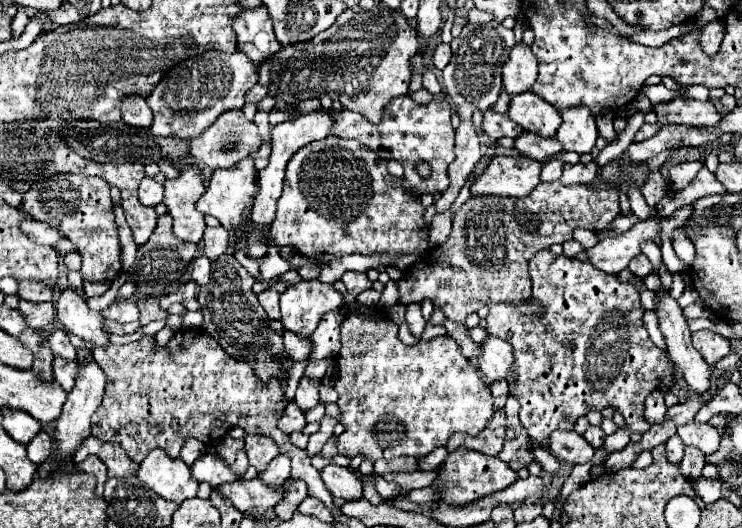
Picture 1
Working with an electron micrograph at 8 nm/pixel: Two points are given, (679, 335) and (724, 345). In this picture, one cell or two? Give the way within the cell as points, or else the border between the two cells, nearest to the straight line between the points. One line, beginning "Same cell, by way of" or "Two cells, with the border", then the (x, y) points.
Two cells, with the border (691, 334), (691, 341), (694, 345), (694, 348), (696, 348), (696, 350), (700, 352), (702, 358), (704, 358), (704, 360), (712, 368)

